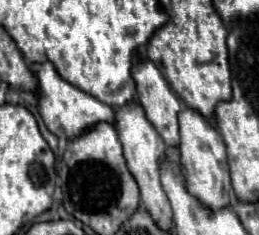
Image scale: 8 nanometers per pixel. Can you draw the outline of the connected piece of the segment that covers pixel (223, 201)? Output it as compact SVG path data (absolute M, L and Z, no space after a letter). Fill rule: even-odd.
M186 108L178 116L180 120L180 166L186 174L186 190L202 202L202 206L210 206L210 210L222 210L232 204L232 186L228 172L228 156L226 146L218 130L198 112Z

